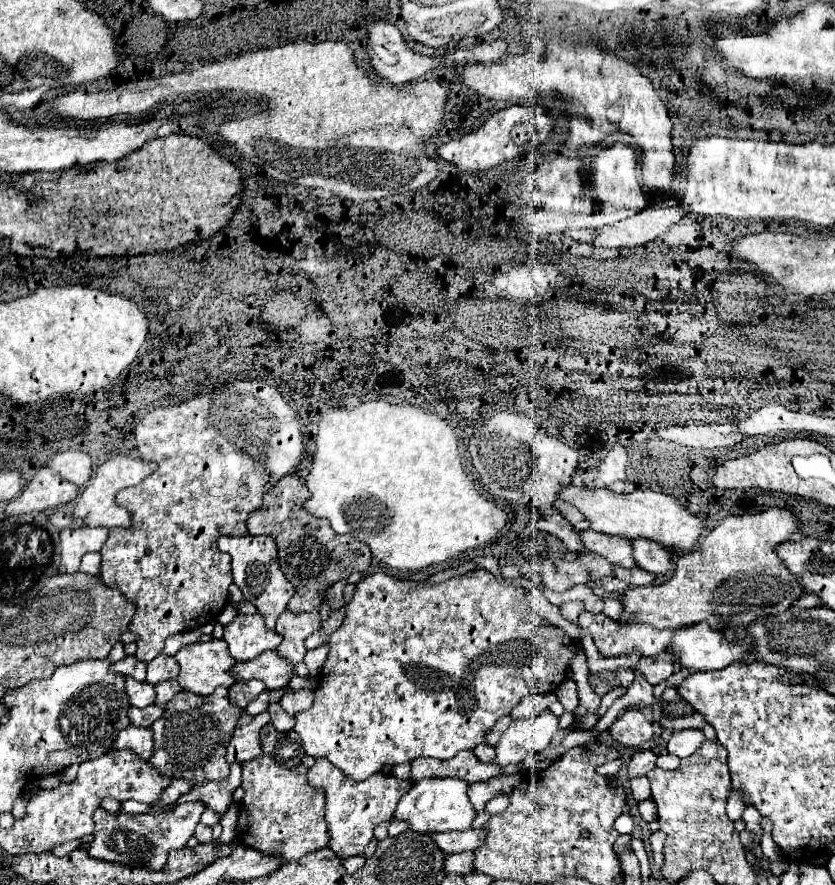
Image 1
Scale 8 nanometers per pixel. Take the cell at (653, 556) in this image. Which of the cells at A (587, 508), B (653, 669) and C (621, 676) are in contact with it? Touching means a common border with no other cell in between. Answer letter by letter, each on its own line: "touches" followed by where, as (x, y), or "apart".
A: touches (652, 540)
B: apart
C: apart

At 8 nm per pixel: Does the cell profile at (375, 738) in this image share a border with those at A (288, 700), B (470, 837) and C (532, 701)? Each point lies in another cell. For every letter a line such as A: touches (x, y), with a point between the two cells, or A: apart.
A: touches (309, 707)
B: apart
C: touches (526, 696)

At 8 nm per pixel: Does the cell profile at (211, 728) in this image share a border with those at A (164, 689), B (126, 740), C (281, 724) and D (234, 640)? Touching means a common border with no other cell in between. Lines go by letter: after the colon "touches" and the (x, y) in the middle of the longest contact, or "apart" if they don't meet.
A: touches (173, 697)
B: touches (152, 743)
C: apart
D: apart

